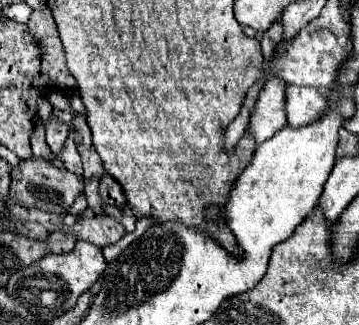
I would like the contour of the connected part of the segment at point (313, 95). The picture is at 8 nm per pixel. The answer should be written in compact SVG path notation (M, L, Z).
M288 85L286 89L286 111L290 115L290 127L306 127L320 119L328 109L328 103L314 87Z

